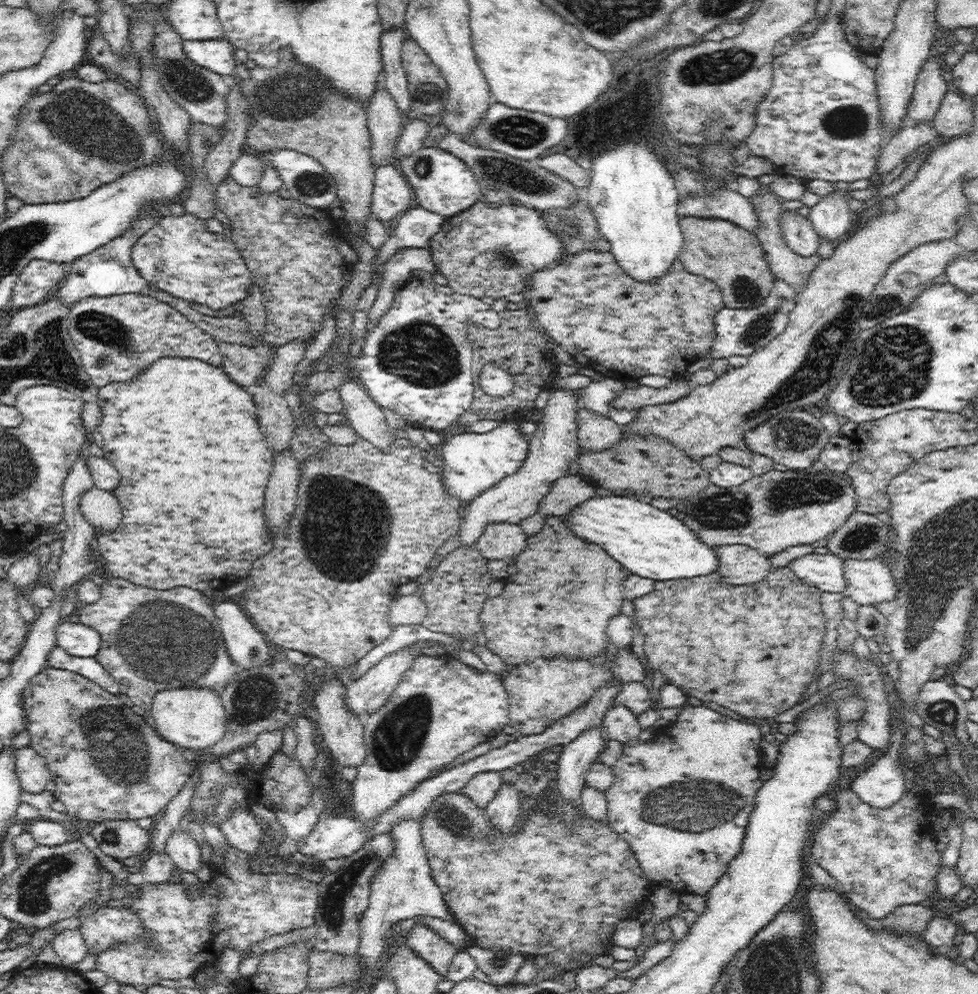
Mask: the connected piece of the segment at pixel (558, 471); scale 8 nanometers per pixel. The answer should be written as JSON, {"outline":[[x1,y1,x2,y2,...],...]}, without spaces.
{"outline":[[559,387,551,392,546,406,537,415,537,427,528,441,528,450,522,466,510,476,484,490,463,507,463,520,459,531,460,546,472,548,478,538,486,532,488,524,510,522,519,524,538,512,540,501,558,478,568,476,572,462,577,460,578,453,578,418,579,399,574,389]]}

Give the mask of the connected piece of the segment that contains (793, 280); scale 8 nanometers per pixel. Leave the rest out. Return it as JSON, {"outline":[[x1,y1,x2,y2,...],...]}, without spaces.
{"outline":[[762,188,759,193,752,195,748,199,757,216,757,229,754,233,760,239,770,272,775,278,783,280,788,286,793,287,806,284,810,274,812,274,812,270,818,266,821,258,817,254,801,257,788,248,788,245,782,239,782,233,780,233,780,212,784,212,782,207,783,198,774,193,771,188]]}

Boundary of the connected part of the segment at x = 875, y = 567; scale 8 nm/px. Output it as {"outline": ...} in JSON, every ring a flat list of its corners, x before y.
{"outline":[[881,558,873,560,846,559,845,576,848,582,843,595,859,606,892,602,899,592,890,565]]}

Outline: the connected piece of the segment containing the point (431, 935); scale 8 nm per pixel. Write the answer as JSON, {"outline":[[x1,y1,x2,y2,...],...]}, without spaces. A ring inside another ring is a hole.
{"outline":[[416,923,403,942,421,956,443,978,457,953,456,947,426,925]]}

